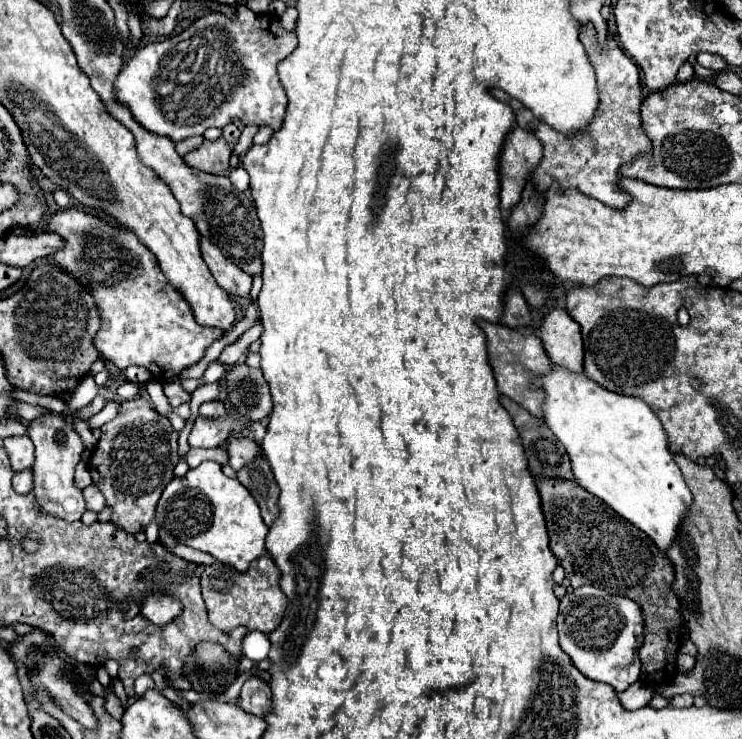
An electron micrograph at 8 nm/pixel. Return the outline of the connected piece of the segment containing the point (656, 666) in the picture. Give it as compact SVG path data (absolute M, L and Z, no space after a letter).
M543 478L539 482L539 494L549 528L551 550L565 568L573 588L599 584L609 594L625 596L637 602L645 620L645 640L639 648L641 680L655 686L671 684L677 674L675 656L681 646L681 636L675 628L681 624L681 616L679 600L671 592L673 566L669 558L663 556L657 546L633 524L617 516L599 498L569 480Z

